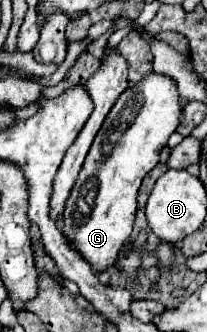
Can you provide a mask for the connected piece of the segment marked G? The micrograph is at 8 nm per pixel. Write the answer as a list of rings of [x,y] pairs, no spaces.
[[[152,72],[150,76],[146,76],[140,82],[140,86],[128,88],[118,98],[118,102],[106,116],[100,132],[96,134],[96,138],[90,146],[90,152],[84,160],[84,166],[78,174],[78,180],[74,182],[74,188],[66,202],[66,208],[62,212],[62,228],[60,228],[64,238],[68,240],[68,244],[72,244],[72,248],[78,250],[82,254],[82,258],[92,266],[94,274],[100,274],[100,272],[112,268],[118,260],[120,250],[128,244],[128,238],[130,238],[132,226],[134,226],[134,214],[138,208],[138,204],[136,204],[138,188],[140,188],[144,176],[158,164],[162,148],[166,146],[170,134],[178,128],[180,112],[182,112],[182,106],[180,106],[180,96],[178,96],[176,84],[170,78]]]

